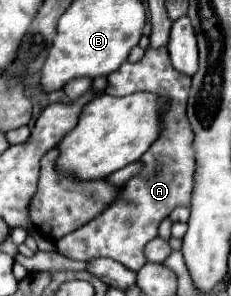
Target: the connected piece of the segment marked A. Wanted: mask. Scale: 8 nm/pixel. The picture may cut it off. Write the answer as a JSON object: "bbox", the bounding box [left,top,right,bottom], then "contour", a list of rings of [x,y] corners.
{"bbox":[56,50,194,270],"contour":[[[148,50],[144,58],[136,64],[126,62],[118,72],[108,76],[106,94],[110,96],[128,96],[136,92],[150,92],[158,96],[166,96],[166,110],[162,112],[164,128],[156,142],[144,154],[142,170],[134,174],[114,200],[102,214],[84,224],[82,228],[66,234],[56,242],[58,252],[72,260],[92,260],[92,258],[112,258],[124,264],[130,270],[140,270],[146,264],[144,246],[158,236],[158,224],[176,208],[190,206],[192,188],[194,188],[194,132],[188,124],[186,116],[186,100],[190,92],[190,76],[174,70],[166,50]]]}

